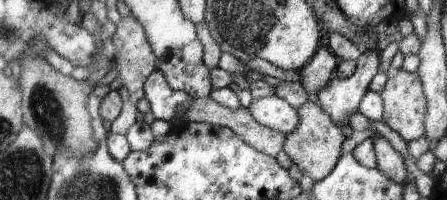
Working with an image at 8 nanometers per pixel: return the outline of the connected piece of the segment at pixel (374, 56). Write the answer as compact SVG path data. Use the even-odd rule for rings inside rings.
M364 51L357 59L357 69L351 77L333 78L317 93L319 105L331 115L338 126L349 126L350 117L360 111L360 105L370 90L373 77L381 65L381 51Z

